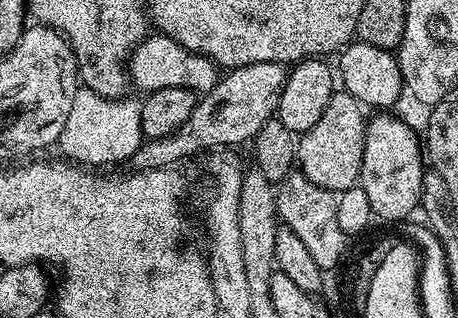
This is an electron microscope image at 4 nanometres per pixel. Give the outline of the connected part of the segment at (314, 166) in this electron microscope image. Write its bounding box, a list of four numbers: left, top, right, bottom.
[295,90,367,194]

